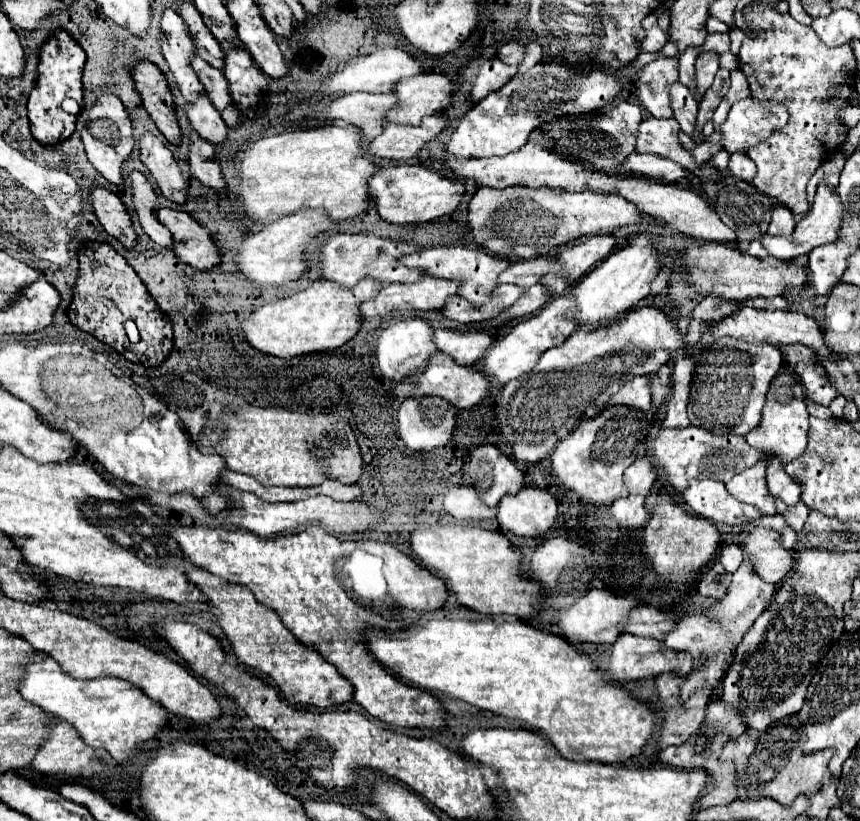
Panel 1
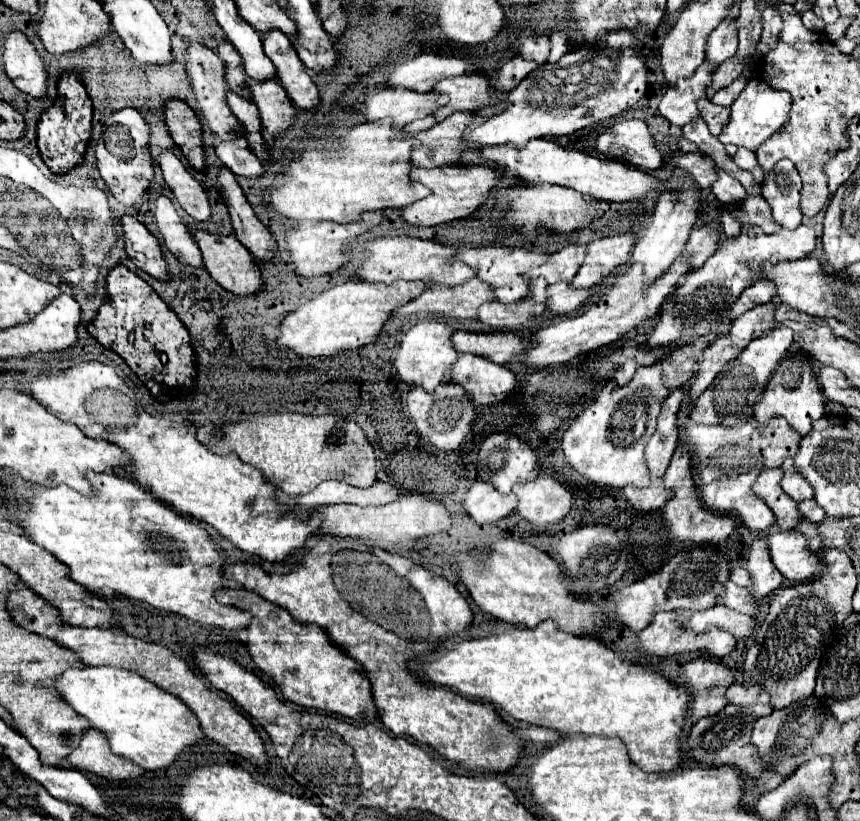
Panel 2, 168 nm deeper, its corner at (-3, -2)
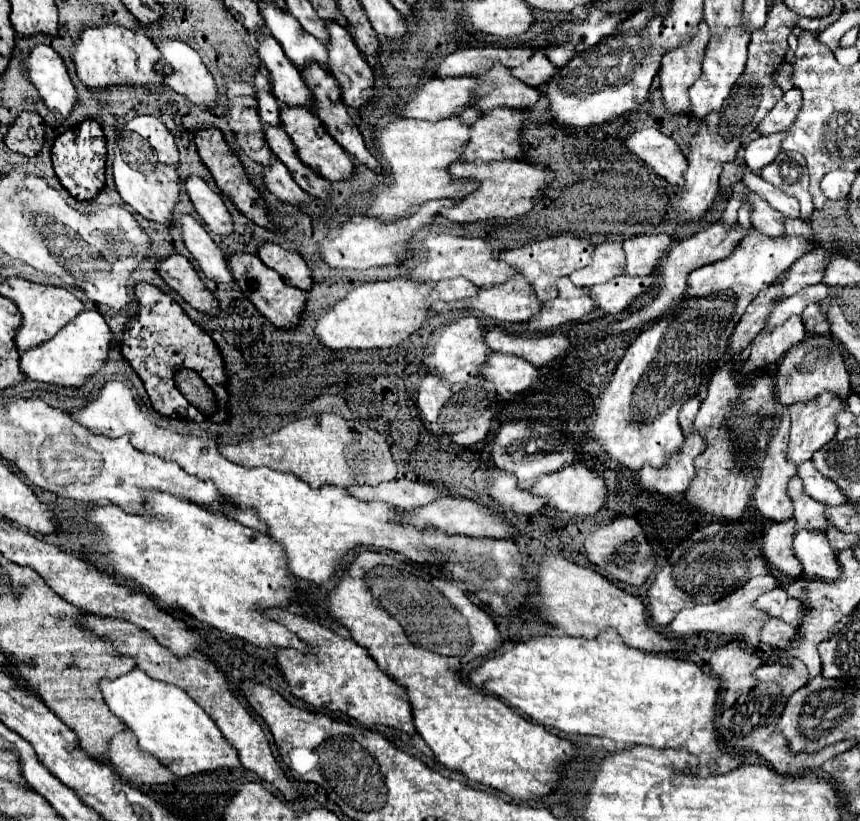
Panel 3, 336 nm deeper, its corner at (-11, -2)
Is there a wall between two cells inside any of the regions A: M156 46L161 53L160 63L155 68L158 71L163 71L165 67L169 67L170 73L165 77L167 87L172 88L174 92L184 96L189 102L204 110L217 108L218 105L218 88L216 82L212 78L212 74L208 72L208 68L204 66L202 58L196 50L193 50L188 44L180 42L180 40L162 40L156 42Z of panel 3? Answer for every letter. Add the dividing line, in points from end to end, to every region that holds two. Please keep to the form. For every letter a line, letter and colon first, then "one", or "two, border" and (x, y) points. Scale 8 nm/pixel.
A: one

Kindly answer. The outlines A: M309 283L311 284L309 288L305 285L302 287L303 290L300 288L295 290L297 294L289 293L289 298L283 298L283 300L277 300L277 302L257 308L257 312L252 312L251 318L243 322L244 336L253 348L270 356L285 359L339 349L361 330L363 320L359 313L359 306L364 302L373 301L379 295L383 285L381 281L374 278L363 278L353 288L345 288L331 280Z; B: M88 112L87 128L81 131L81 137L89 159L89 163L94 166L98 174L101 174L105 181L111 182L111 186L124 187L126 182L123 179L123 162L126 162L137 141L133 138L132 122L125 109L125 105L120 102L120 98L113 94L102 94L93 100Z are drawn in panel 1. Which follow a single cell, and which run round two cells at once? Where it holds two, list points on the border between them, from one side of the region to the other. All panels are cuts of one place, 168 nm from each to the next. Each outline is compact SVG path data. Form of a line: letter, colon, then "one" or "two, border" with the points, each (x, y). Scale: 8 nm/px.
A: one
B: one

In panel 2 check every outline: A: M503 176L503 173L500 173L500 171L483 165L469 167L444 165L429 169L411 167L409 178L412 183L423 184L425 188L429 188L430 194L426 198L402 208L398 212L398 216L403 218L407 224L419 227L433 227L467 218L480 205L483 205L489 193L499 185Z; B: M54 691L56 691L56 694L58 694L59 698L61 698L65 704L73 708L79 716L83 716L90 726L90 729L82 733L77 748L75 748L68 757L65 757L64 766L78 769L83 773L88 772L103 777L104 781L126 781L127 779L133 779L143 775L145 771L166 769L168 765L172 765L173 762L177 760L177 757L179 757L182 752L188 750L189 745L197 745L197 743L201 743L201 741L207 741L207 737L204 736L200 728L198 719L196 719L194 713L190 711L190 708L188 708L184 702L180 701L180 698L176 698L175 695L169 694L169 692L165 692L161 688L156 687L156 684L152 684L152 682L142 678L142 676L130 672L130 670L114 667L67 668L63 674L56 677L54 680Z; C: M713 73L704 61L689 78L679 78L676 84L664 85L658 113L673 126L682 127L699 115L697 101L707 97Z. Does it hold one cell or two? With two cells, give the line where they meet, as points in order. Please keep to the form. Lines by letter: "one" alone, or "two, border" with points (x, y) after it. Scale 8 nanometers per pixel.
A: one
B: two, border (90, 728), (97, 729), (101, 733), (113, 753), (129, 759), (145, 770)
C: one

